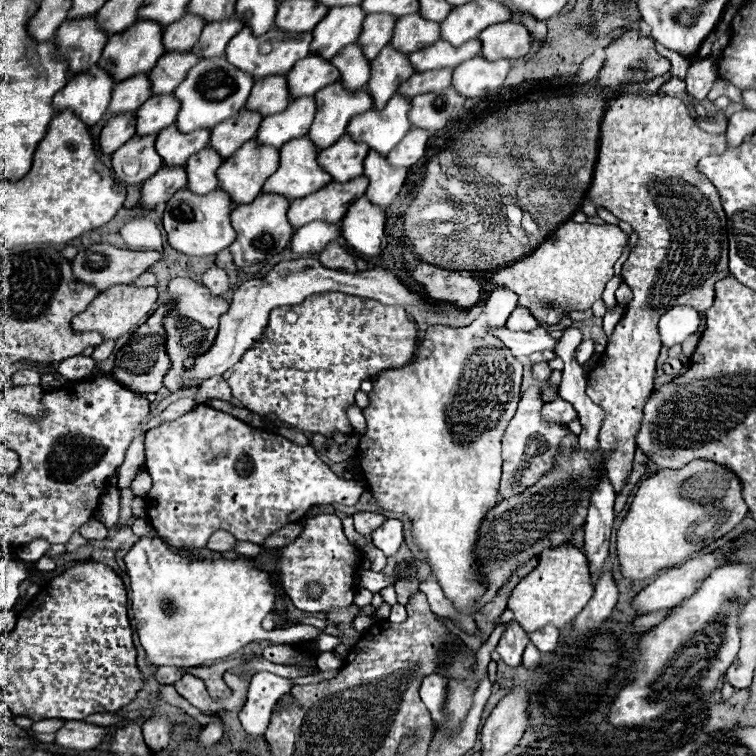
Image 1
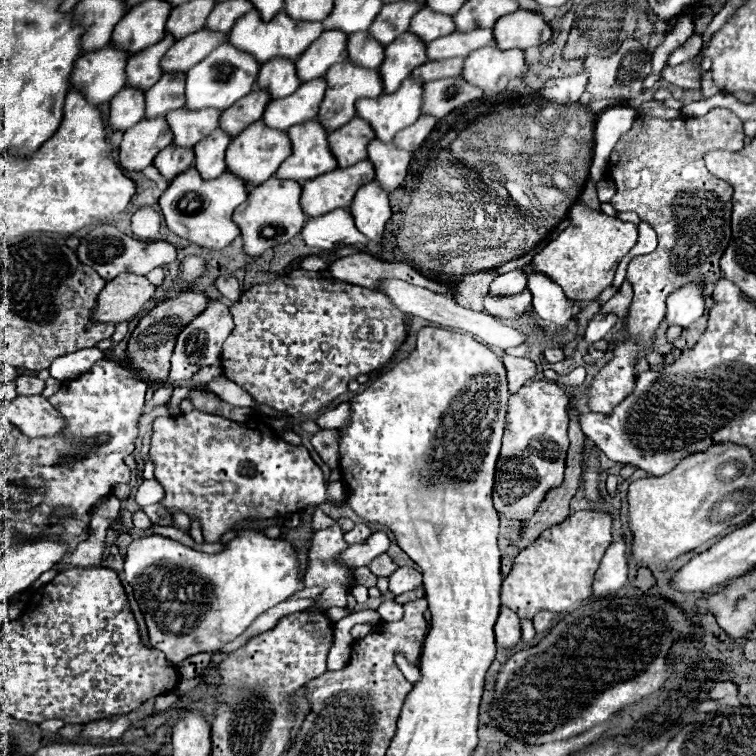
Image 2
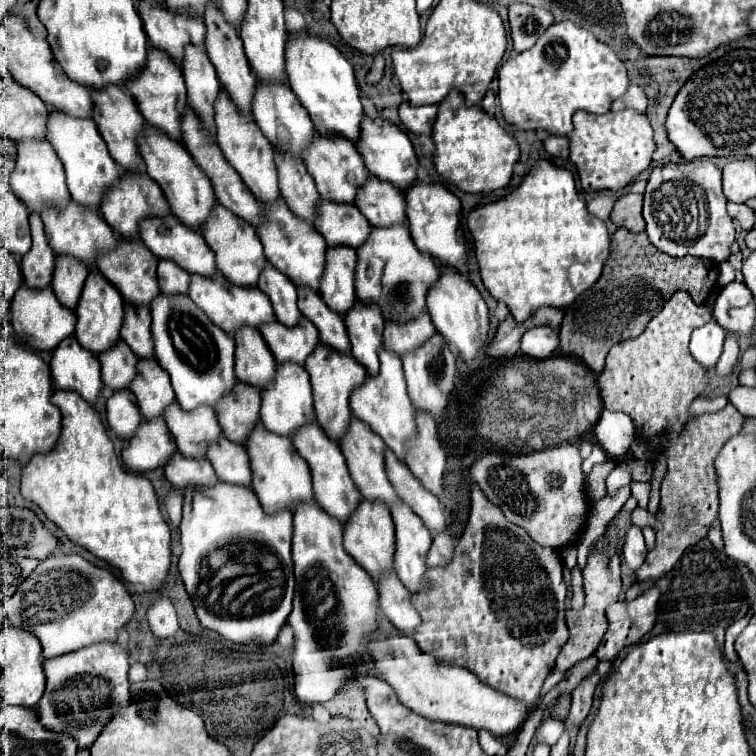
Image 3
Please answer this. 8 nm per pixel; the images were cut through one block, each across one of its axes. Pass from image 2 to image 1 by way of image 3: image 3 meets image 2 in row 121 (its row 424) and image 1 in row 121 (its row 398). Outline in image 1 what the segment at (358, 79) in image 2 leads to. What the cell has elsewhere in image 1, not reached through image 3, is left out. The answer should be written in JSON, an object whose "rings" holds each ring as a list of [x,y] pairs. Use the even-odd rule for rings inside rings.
{"rings":[[[342,82],[324,86],[316,92],[316,118],[310,126],[310,140],[320,148],[332,146],[340,136],[346,134],[346,126],[352,116],[372,110],[372,96],[366,88],[348,90]]]}

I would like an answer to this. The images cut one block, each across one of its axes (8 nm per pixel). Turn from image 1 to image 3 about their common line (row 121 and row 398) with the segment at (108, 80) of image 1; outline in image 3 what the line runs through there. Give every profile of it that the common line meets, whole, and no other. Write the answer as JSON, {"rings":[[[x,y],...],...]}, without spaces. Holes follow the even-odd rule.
{"rings":[[[76,336],[54,350],[50,372],[56,390],[76,392],[92,406],[98,402],[98,394],[104,386],[100,360],[94,354],[88,354],[88,350],[76,342]]]}

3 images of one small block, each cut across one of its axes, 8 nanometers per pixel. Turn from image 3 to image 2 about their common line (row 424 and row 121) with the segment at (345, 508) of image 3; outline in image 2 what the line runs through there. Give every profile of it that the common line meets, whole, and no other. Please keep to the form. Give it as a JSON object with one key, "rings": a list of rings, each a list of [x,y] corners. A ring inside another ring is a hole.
{"rings":[[[312,120],[312,122],[304,122],[304,126],[292,126],[292,130],[288,130],[288,136],[292,140],[292,156],[284,160],[284,164],[278,168],[276,178],[296,180],[304,184],[320,174],[326,174],[338,168],[336,158],[328,150],[328,132],[324,130],[324,126],[320,126],[320,122]]]}

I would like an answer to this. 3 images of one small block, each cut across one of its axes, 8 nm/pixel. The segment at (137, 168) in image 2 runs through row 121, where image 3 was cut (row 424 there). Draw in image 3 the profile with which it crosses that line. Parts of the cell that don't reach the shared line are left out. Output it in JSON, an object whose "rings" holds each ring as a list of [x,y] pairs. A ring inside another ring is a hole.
{"rings":[[[160,418],[160,422],[144,422],[140,434],[128,442],[128,446],[122,452],[122,462],[130,472],[142,474],[148,470],[156,470],[160,466],[166,466],[168,458],[176,452],[176,444],[172,434],[168,434],[166,422]]]}

